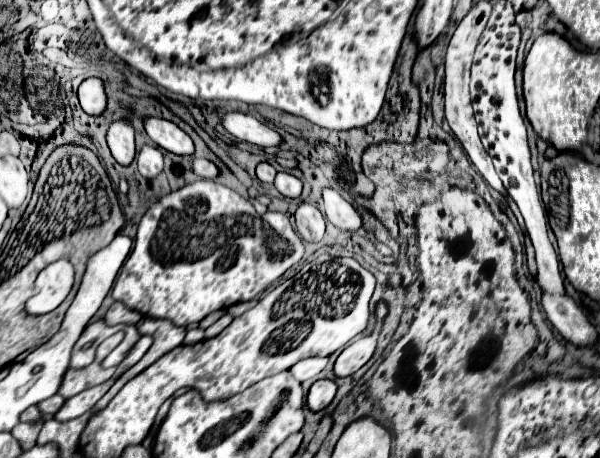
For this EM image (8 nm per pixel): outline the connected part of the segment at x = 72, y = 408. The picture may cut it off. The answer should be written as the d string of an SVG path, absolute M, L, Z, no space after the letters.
M114 377L110 381L106 381L106 383L102 383L102 385L90 387L86 391L82 391L82 393L74 395L72 399L68 399L64 403L64 407L54 415L54 419L56 421L72 421L72 419L84 415L86 411L90 411L102 399L102 395L112 387L112 383L114 383Z

